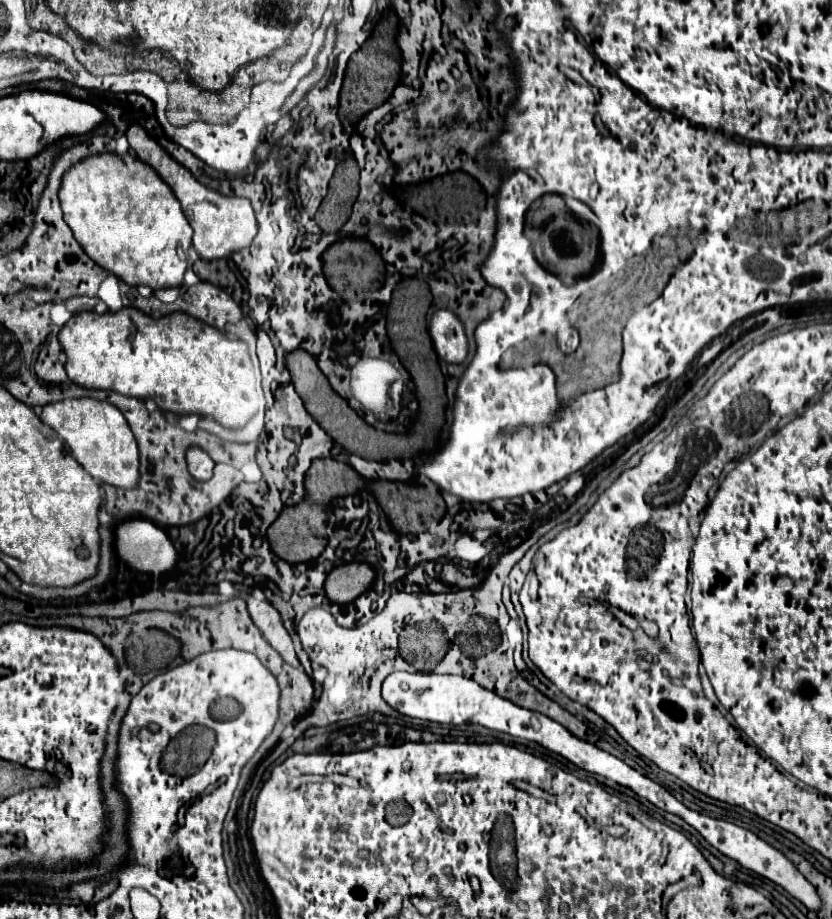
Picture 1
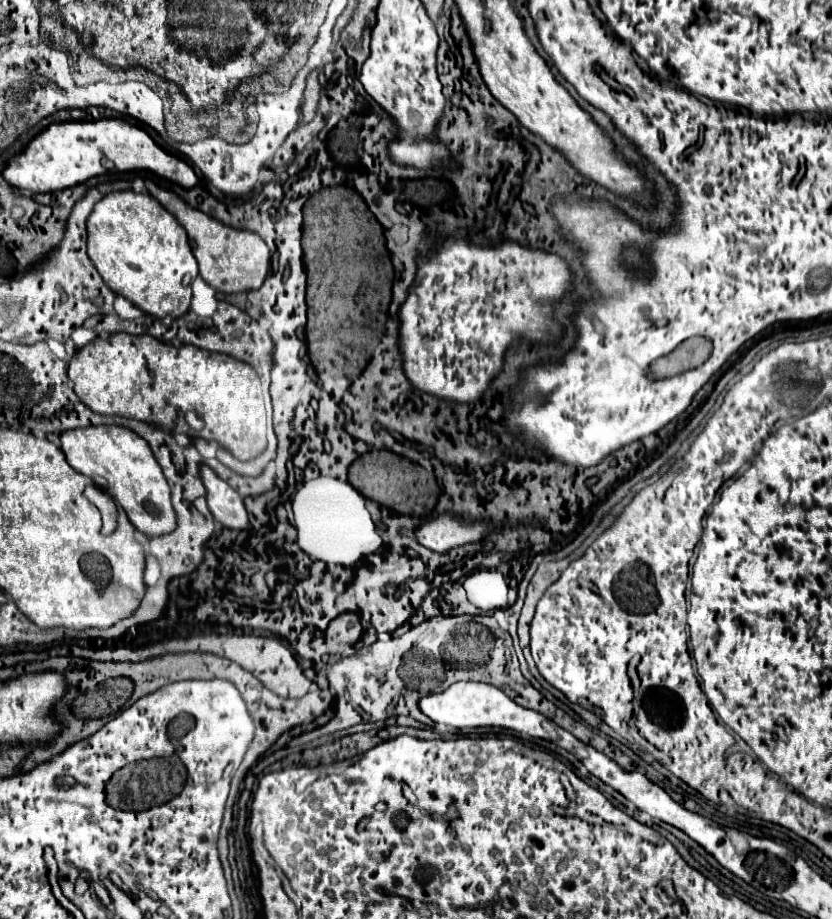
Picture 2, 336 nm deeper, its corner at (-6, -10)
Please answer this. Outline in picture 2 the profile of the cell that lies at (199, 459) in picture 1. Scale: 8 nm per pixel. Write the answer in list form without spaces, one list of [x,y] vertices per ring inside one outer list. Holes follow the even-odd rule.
[[[200,464],[200,476],[206,488],[206,502],[214,520],[226,528],[244,530],[248,526],[248,514],[242,504],[242,496],[206,464]]]

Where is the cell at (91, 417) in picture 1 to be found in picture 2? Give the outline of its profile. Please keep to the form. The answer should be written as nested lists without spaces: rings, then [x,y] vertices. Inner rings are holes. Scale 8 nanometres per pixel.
[[[86,426],[60,434],[68,464],[93,482],[128,514],[130,522],[146,536],[162,536],[176,528],[170,488],[148,442],[124,426]]]

